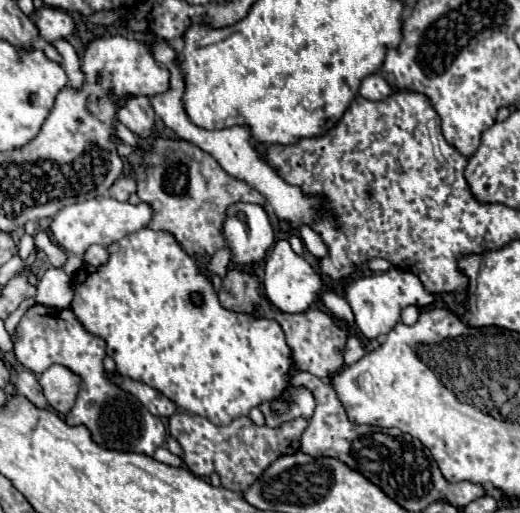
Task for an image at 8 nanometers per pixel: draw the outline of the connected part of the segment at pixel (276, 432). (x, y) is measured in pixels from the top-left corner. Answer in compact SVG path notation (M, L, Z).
M175 411L169 417L169 433L179 441L183 449L183 461L191 473L199 477L209 477L213 471L219 473L221 485L231 491L247 491L259 475L283 455L293 455L299 451L299 439L307 427L307 419L299 417L287 421L279 427L257 427L249 417L239 417L231 425L219 427L205 417L195 417L191 413Z

